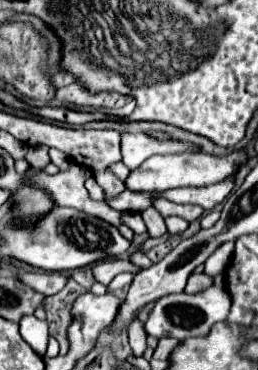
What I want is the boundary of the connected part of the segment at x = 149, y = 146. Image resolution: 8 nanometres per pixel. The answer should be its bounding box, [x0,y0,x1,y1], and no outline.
[121,132,201,170]

